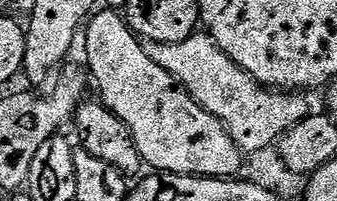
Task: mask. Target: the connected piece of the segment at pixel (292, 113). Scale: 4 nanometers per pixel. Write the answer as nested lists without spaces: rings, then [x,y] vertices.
[[[194,33],[178,43],[145,43],[145,52],[155,65],[163,65],[167,73],[176,77],[187,94],[207,113],[211,113],[229,130],[242,152],[250,153],[272,147],[286,131],[303,121],[311,113],[304,94],[263,86],[251,73],[247,73],[208,33]]]

